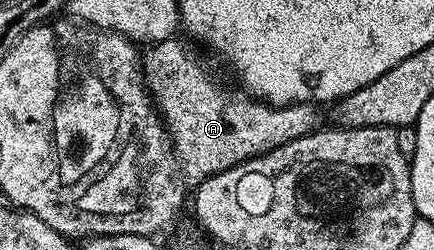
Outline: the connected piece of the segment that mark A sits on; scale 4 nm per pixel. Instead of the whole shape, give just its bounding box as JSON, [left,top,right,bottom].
[143,41,327,185]

